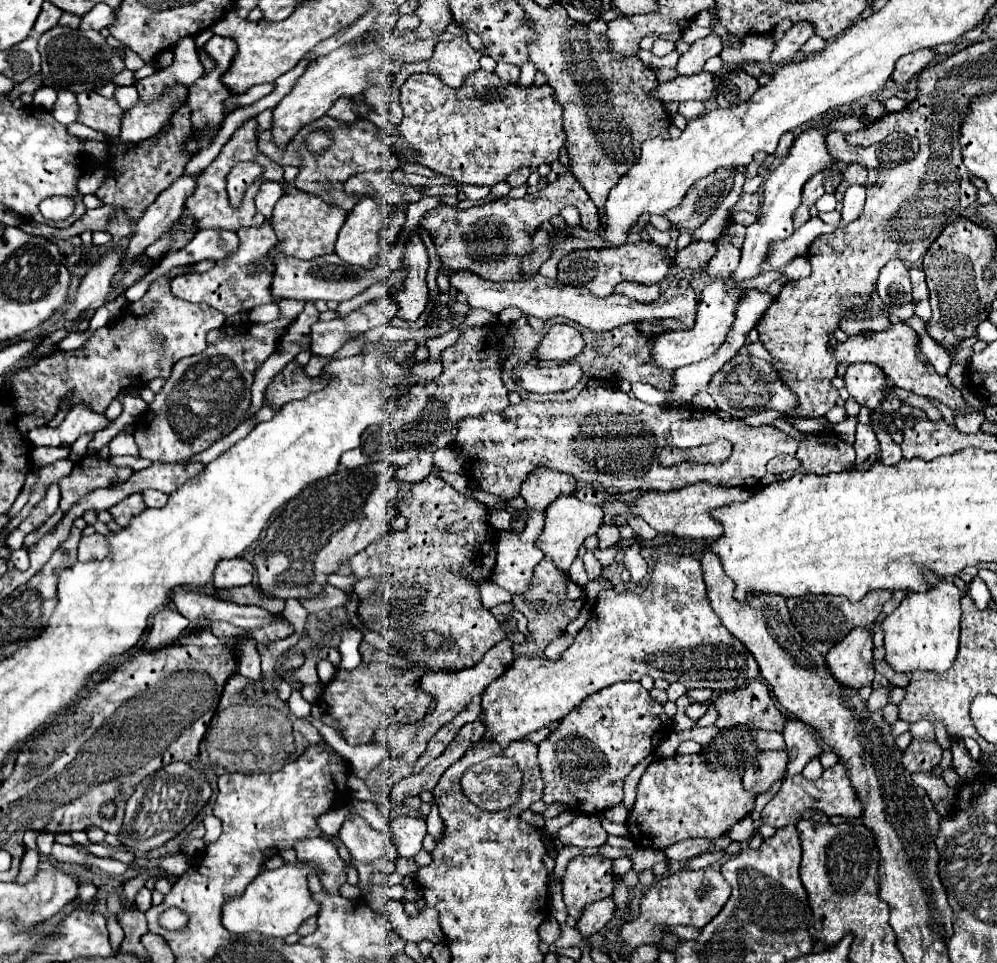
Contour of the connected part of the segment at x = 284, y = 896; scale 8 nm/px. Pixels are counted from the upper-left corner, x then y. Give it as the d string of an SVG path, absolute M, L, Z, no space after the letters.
M283 862L277 870L267 870L259 874L245 890L239 900L229 900L223 906L223 926L235 934L259 932L265 936L287 936L297 932L299 924L309 916L319 914L319 904L311 898L309 876L319 876L321 868L315 862Z

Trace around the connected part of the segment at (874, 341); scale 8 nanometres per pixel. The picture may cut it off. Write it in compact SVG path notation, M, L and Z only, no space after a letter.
M897 322L897 324L891 324L887 330L883 332L873 332L869 336L851 336L847 338L845 342L837 342L833 346L833 356L837 360L837 364L857 364L857 362L869 362L869 364L875 364L883 370L883 374L901 390L907 390L907 392L913 392L917 396L925 396L929 400L939 400L943 406L947 406L949 410L953 412L975 412L973 406L969 406L963 398L961 398L961 392L955 390L947 376L939 376L931 364L921 364L915 356L915 350L917 350L917 334L915 330L911 330L911 326L907 326L905 322Z

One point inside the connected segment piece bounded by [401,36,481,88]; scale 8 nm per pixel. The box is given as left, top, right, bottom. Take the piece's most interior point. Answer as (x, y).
(452, 61)

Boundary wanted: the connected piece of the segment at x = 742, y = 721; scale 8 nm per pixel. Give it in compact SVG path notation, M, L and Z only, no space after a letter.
M751 680L743 688L721 694L712 704L718 712L716 726L719 729L751 726L783 732L783 714L775 706L763 680Z

